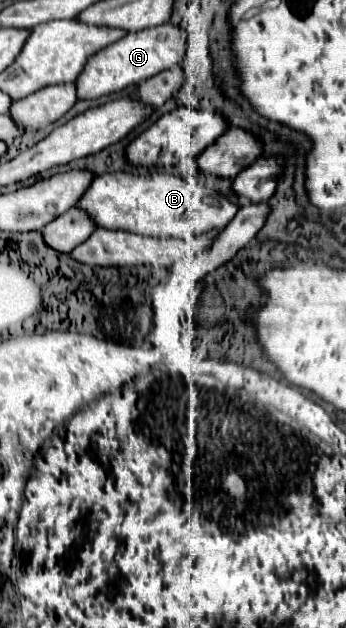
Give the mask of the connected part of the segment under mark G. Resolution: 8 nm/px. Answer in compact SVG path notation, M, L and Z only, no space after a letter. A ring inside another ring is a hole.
M164 23L148 27L136 33L128 33L124 39L104 47L98 55L90 57L84 71L76 79L78 99L98 99L110 93L118 93L130 85L138 85L152 75L158 75L184 61L188 51L188 31L180 25Z

